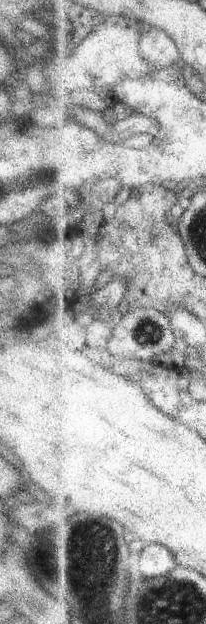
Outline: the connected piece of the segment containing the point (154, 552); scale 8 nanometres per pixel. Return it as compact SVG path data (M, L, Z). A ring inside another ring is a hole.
M147 544L141 554L141 572L147 580L159 578L175 570L179 561L173 550L159 544Z

